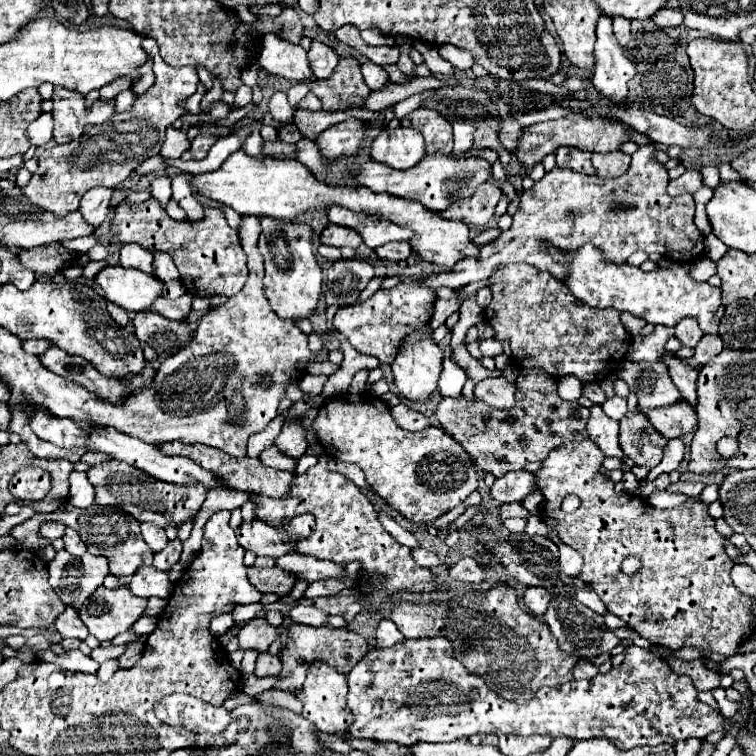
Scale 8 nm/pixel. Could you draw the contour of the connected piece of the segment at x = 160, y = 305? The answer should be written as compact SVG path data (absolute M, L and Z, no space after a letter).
M185 293L183 297L179 297L175 301L171 301L167 297L159 297L145 311L157 311L159 315L163 315L167 319L183 319L191 311L191 303L193 303L193 297L189 293Z

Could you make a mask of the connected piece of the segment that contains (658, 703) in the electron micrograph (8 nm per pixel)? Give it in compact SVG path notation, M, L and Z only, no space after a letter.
M445 637L433 639L407 639L389 649L371 649L357 667L347 675L349 695L347 703L355 715L353 725L343 733L343 739L373 739L379 743L449 743L461 737L471 737L475 733L513 733L513 735L549 735L549 737L569 737L573 741L605 737L617 749L629 751L641 745L675 745L681 739L697 737L703 739L713 731L723 729L723 715L713 711L709 705L697 699L697 689L687 675L675 675L671 667L655 653L641 647L627 647L627 657L619 667L607 673L597 673L593 679L571 681L561 687L543 687L537 695L519 705L515 701L499 699L481 677L467 673L463 663L453 655L453 647Z

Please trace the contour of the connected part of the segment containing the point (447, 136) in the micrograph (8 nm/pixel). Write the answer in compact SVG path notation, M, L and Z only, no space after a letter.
M419 107L419 109L411 111L401 121L401 125L417 129L425 137L425 145L429 145L429 153L427 155L435 155L435 153L449 155L453 151L451 123L445 117L441 117L437 111Z

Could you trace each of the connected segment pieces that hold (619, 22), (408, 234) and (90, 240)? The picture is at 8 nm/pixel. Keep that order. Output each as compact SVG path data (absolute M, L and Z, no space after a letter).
M615 17L615 19L613 19L613 33L615 33L619 45L625 47L625 45L629 43L629 37L631 37L631 33L629 33L629 19Z
M331 205L327 213L329 221L335 225L343 225L349 229L355 229L367 247L377 249L391 241L411 241L415 239L415 233L411 229L399 227L387 219L381 219L379 215L369 215L365 211L353 211L341 205Z
M89 235L89 237L77 237L77 239L67 239L67 241L61 241L61 245L65 245L65 249L69 251L75 251L75 253L87 253L97 241L95 235Z

